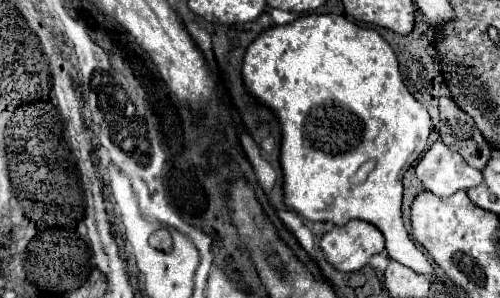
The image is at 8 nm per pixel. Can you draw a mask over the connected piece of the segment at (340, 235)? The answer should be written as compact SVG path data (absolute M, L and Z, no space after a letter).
M348 221L344 227L328 231L322 237L320 247L338 271L350 273L362 269L372 255L384 251L384 237L372 223Z

